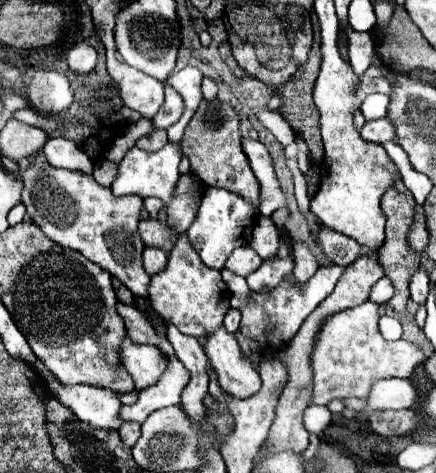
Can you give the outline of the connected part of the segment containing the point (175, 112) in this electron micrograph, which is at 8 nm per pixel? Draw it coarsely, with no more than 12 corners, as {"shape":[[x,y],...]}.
{"shape":[[166,86],[166,102],[156,114],[156,128],[170,128],[180,120],[184,104]]}

